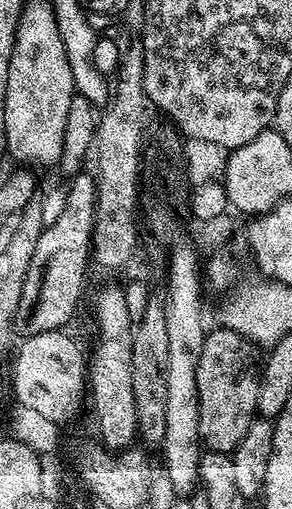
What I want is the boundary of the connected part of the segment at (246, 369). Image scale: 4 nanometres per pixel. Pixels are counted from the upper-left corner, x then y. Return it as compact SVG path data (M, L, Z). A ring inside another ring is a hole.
M214 327L203 342L197 367L197 397L199 398L199 434L202 445L210 452L232 454L247 434L258 415L262 365L257 360L258 345L252 344L235 330Z

